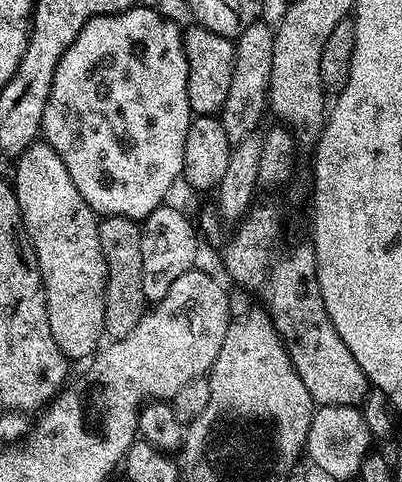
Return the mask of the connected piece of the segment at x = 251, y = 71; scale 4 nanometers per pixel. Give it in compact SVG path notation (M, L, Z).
M264 20L252 22L240 37L235 39L236 59L234 72L230 76L230 92L226 92L226 104L218 115L222 128L226 128L226 136L233 144L257 133L256 125L259 124L264 110L266 114L270 68L274 64L275 39L273 27L271 25L268 27Z

